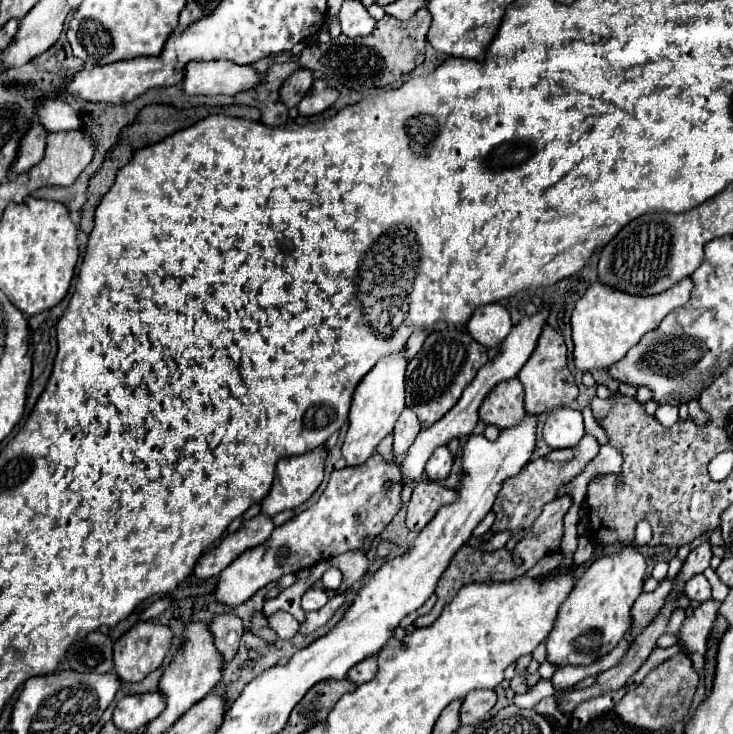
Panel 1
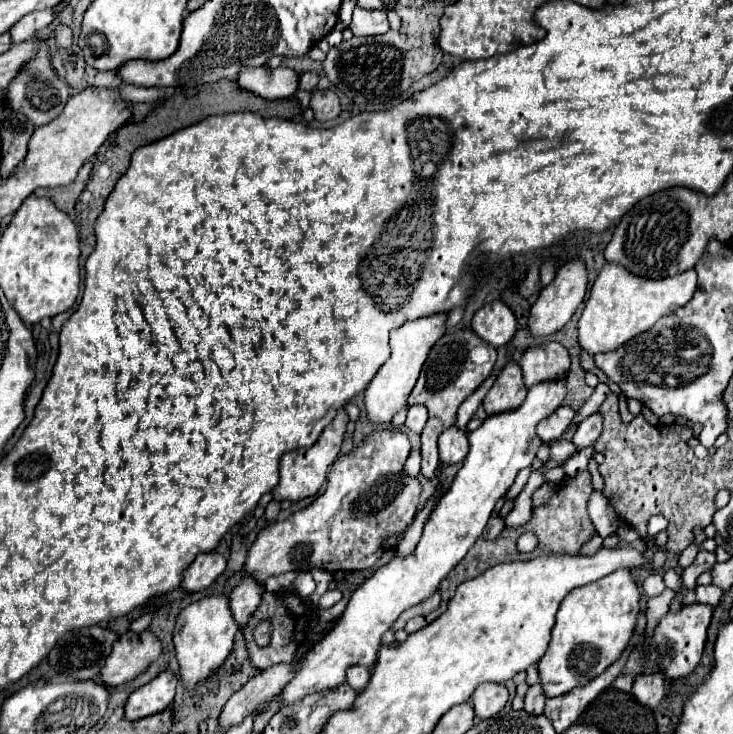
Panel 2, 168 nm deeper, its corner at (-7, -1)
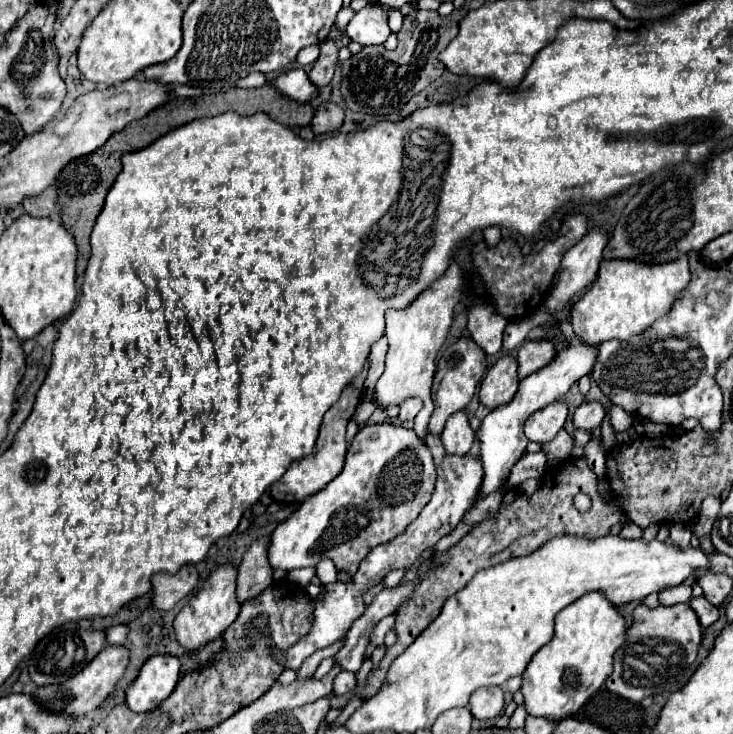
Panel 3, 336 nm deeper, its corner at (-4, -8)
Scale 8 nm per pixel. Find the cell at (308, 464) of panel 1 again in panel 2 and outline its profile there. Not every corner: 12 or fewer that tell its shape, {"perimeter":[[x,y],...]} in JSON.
{"perimeter":[[345,410],[307,450],[281,458],[273,500],[303,500],[337,460]]}

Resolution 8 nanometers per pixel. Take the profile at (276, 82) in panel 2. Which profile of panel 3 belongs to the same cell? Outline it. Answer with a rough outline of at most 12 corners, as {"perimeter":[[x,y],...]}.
{"perimeter":[[294,69],[270,81],[294,101],[310,101],[318,87],[304,69]]}

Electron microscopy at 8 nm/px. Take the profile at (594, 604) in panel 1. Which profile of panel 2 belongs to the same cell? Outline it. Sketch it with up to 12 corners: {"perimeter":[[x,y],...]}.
{"perimeter":[[615,570],[561,602],[539,660],[561,696],[619,658],[641,610]]}

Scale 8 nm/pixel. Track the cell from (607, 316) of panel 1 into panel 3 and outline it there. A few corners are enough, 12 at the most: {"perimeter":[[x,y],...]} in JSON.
{"perimeter":[[602,259],[574,303],[574,333],[630,339],[664,315],[688,281],[672,263]]}

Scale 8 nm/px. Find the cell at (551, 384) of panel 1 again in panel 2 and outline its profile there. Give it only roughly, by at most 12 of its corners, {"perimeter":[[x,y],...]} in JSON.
{"perimeter":[[559,342],[531,346],[519,360],[527,388],[563,380],[569,350]]}

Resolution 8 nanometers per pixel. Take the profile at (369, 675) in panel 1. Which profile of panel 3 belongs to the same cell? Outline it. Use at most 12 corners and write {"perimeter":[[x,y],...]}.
{"perimeter":[[342,671],[334,679],[334,695],[356,687],[356,675]]}

